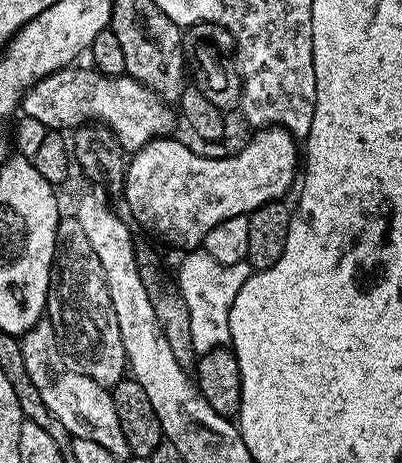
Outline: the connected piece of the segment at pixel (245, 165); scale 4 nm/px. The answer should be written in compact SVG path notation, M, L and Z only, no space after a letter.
M264 127L252 135L255 136L240 149L239 155L227 155L219 160L190 151L185 144L178 143L175 137L160 137L149 141L130 156L121 179L123 199L131 210L130 218L135 218L143 227L156 227L161 234L171 238L175 247L199 249L213 225L229 221L229 217L248 216L261 205L282 200L283 194L297 183L297 172L301 167L300 154L298 157L295 153L297 141L283 127Z

